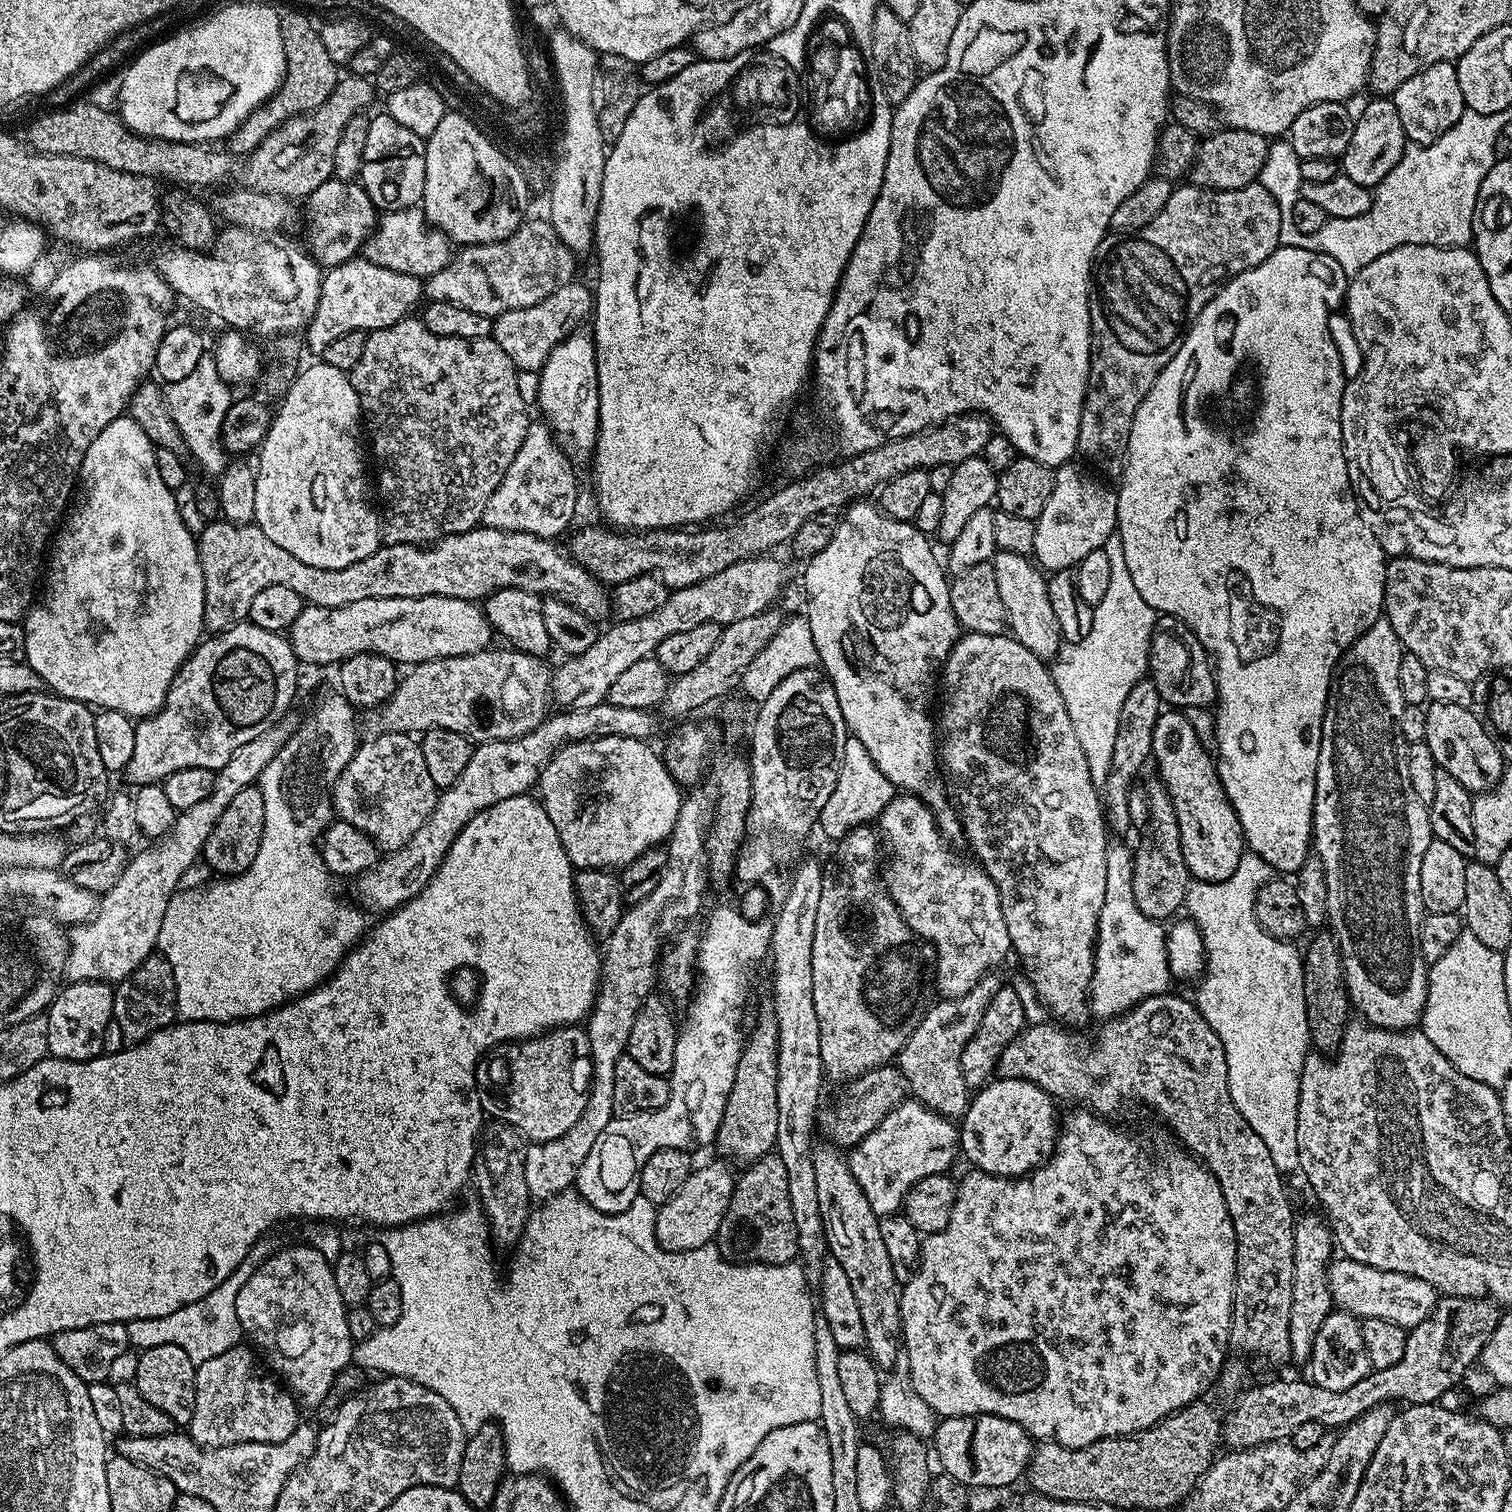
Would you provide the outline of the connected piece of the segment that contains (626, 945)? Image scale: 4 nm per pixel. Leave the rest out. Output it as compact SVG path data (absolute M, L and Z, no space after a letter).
M693 787L689 791L693 792L689 796L687 793L681 799L678 822L674 822L672 835L666 841L668 850L666 870L662 870L662 878L658 878L658 886L654 886L654 890L646 894L646 898L635 901L621 916L618 926L614 926L612 933L606 937L605 944L608 945L603 945L602 948L600 988L596 992L592 1010L586 1017L586 1031L592 1055L592 1089L588 1092L586 1110L582 1112L582 1118L578 1118L578 1122L574 1122L574 1126L566 1130L562 1138L554 1138L541 1144L532 1142L527 1145L526 1186L529 1197L533 1201L546 1201L551 1196L557 1196L558 1193L565 1192L575 1185L578 1170L582 1162L586 1162L586 1154L590 1154L594 1142L598 1142L598 1134L602 1134L602 1130L606 1130L608 1123L614 1119L614 1066L618 1066L618 1058L622 1058L627 1053L630 1026L634 1026L634 1018L645 1000L653 995L655 988L652 987L657 987L658 965L666 942L671 941L681 931L679 928L687 920L700 912L700 903L704 900L704 880L706 881L708 876L708 829L712 826L714 815L713 793L710 794L700 787Z

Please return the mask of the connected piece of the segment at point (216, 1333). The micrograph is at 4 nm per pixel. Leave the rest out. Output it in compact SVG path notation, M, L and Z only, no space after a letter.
M260 1250L248 1252L246 1258L242 1258L239 1266L232 1271L230 1278L226 1278L226 1282L214 1286L214 1290L210 1290L206 1298L198 1298L198 1302L190 1302L174 1310L174 1314L166 1314L162 1318L134 1318L127 1321L124 1329L129 1345L136 1350L154 1346L178 1346L186 1350L186 1354L190 1354L197 1365L210 1358L218 1358L218 1354L226 1354L226 1350L237 1347L242 1340L236 1307L238 1292L242 1286L246 1286L250 1274L254 1274L254 1270L264 1259L265 1253L260 1253Z

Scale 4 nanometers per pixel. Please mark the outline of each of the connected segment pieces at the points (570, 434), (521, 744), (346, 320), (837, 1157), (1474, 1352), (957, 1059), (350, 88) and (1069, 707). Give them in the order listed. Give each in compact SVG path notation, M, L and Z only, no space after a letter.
M577 330L546 358L539 370L535 403L544 411L543 419L558 437L561 448L573 461L579 462L596 451L596 436L600 432L600 394L596 369L596 343L584 330Z
M607 702L586 706L585 708L570 708L557 711L549 715L543 723L534 730L530 730L524 736L519 736L513 740L486 740L477 743L472 750L470 762L466 762L466 770L449 786L439 793L434 810L426 822L406 842L401 848L389 851L367 872L361 872L355 877L356 892L372 908L388 908L384 910L395 910L406 901L412 900L428 885L430 878L436 876L436 871L440 868L440 863L446 858L454 838L482 810L502 802L506 798L514 798L531 793L537 787L541 770L552 761L552 755L556 753L563 744L572 744L575 740L591 740L594 736L621 736L622 738L634 738L635 740L647 741L648 735L656 728L656 720L649 709L629 710L626 706L614 706Z
M353 258L327 269L320 281L318 306L306 329L306 348L323 354L334 338L351 332L369 333L374 328L389 328L394 322L411 317L421 307L424 285L421 277L398 274L386 266L374 266L374 262Z
M831 1142L817 1143L811 1150L811 1160L827 1251L831 1259L842 1266L846 1278L850 1278L850 1287L862 1314L866 1351L872 1357L872 1363L880 1370L891 1369L902 1348L901 1289L894 1278L890 1254L886 1254L886 1246L882 1243L880 1221L874 1210L870 1210L870 1202L866 1202L866 1194L862 1194L862 1186L858 1186L841 1149Z
M1441 1295L1432 1313L1418 1326L1407 1329L1406 1350L1402 1358L1389 1368L1377 1368L1369 1371L1366 1378L1354 1382L1354 1386L1346 1386L1346 1390L1326 1390L1312 1383L1311 1379L1304 1380L1272 1380L1269 1384L1260 1384L1257 1388L1248 1388L1236 1400L1236 1405L1222 1420L1222 1440L1229 1449L1253 1448L1259 1444L1274 1444L1287 1441L1305 1422L1322 1422L1325 1430L1339 1430L1344 1425L1354 1422L1366 1410L1379 1404L1389 1402L1407 1402L1408 1404L1435 1404L1444 1396L1464 1375L1471 1364L1475 1365L1480 1358L1480 1351L1494 1334L1502 1312L1493 1301L1475 1296L1446 1296Z
M989 974L966 994L937 999L937 1004L925 1011L914 1034L910 1034L899 1054L898 1067L906 1078L909 1093L939 1116L960 1118L968 1109L970 1090L962 1078L962 1050L966 1042L970 1042L974 1030L978 1030L978 1022L982 1022L982 1014L990 998L1001 986L1002 980L996 974Z
M351 74L341 75L336 82L336 89L312 112L305 112L302 116L295 116L286 121L278 130L270 133L262 143L252 151L252 155L247 157L244 168L244 181L247 187L254 192L265 192L266 194L276 194L284 196L290 201L299 201L307 198L322 182L333 179L334 170L334 150L338 146L338 138L342 135L342 129L346 127L346 122L350 118L361 115L372 104L372 99L377 98L378 92L373 81L366 76L353 76Z
M1112 535L1104 543L1103 549L1106 558L1110 558L1110 586L1106 589L1106 598L1102 598L1102 602L1092 609L1090 634L1086 634L1082 642L1061 647L1050 668L1058 694L1062 694L1062 702L1066 702L1066 714L1070 714L1070 722L1074 722L1074 734L1078 734L1082 754L1086 754L1090 778L1098 790L1103 789L1106 774L1110 774L1110 758L1114 754L1114 738L1118 735L1118 714L1122 714L1122 702L1126 702L1126 694L1130 694L1130 690L1134 690L1134 686L1145 679L1148 672L1150 638L1158 615L1156 609L1142 598L1142 594L1138 594L1134 578L1130 578L1130 570L1126 570L1126 554L1122 554L1119 535Z

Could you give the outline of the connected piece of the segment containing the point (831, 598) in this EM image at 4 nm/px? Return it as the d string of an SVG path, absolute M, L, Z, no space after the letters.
M853 502L847 505L844 517L840 524L835 525L830 542L826 550L822 550L819 556L813 556L807 561L808 569L804 572L804 588L808 591L808 609L806 615L810 622L810 634L814 634L814 646L820 655L819 667L822 669L828 681L834 686L834 694L838 694L838 706L842 706L842 718L844 725L847 726L849 733L858 741L862 742L870 758L874 760L875 766L895 785L897 789L905 793L918 796L933 811L936 817L936 825L944 839L955 842L961 839L962 825L957 809L950 803L949 793L946 791L946 784L943 779L932 780L932 771L938 768L938 740L934 735L934 720L928 717L928 703L933 703L932 687L938 684L938 669L952 653L952 647L962 635L959 622L956 621L955 614L952 613L952 602L950 600L950 580L946 575L945 569L936 561L936 556L932 553L932 544L927 535L918 531L915 523L907 520L893 520L891 516L880 511L879 507L872 502Z

